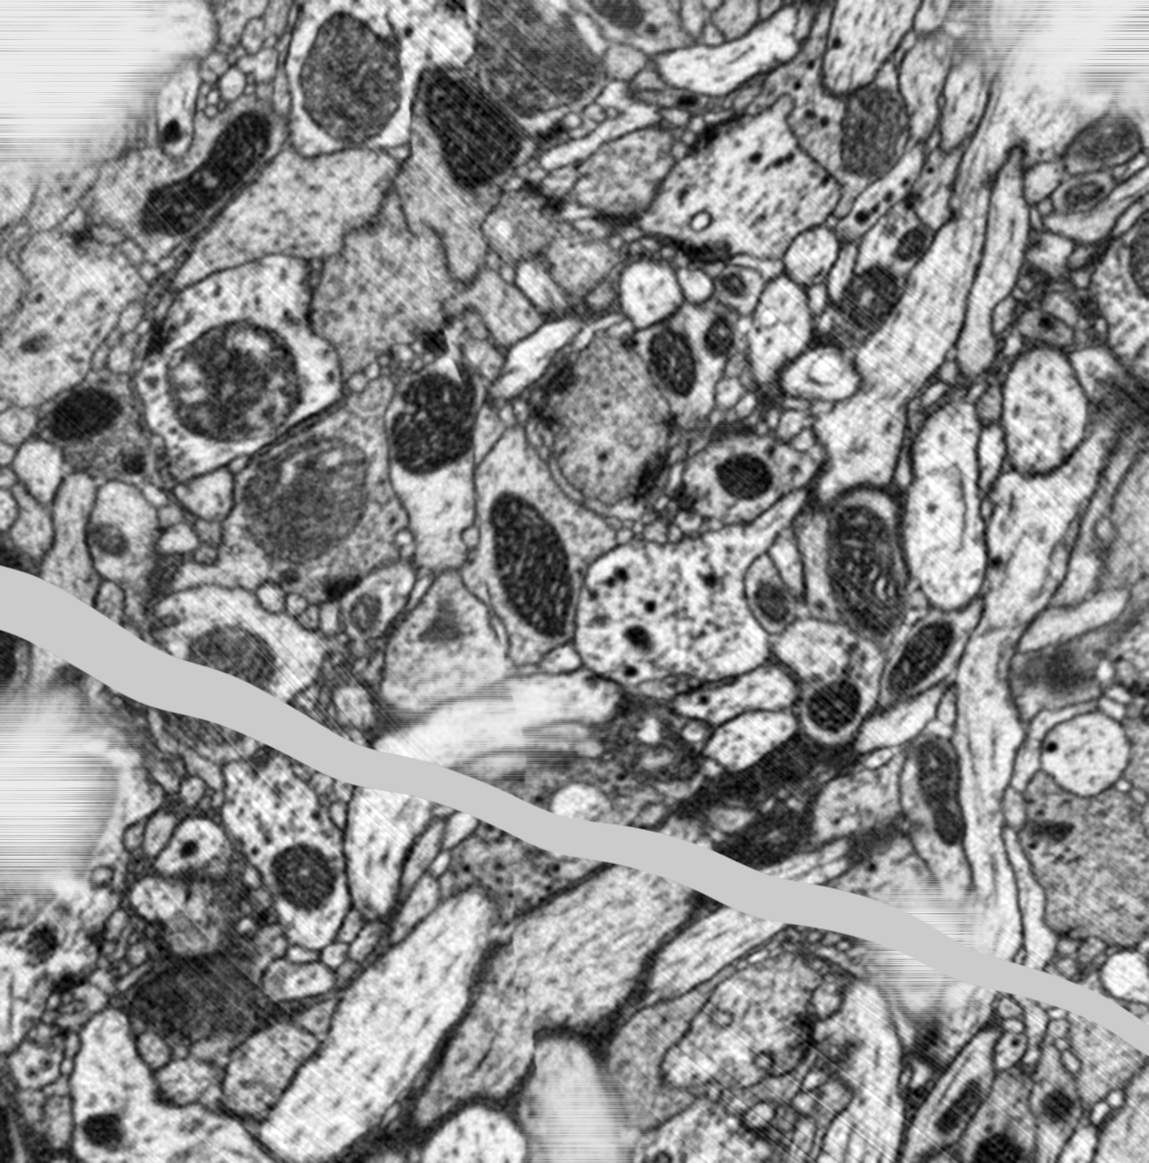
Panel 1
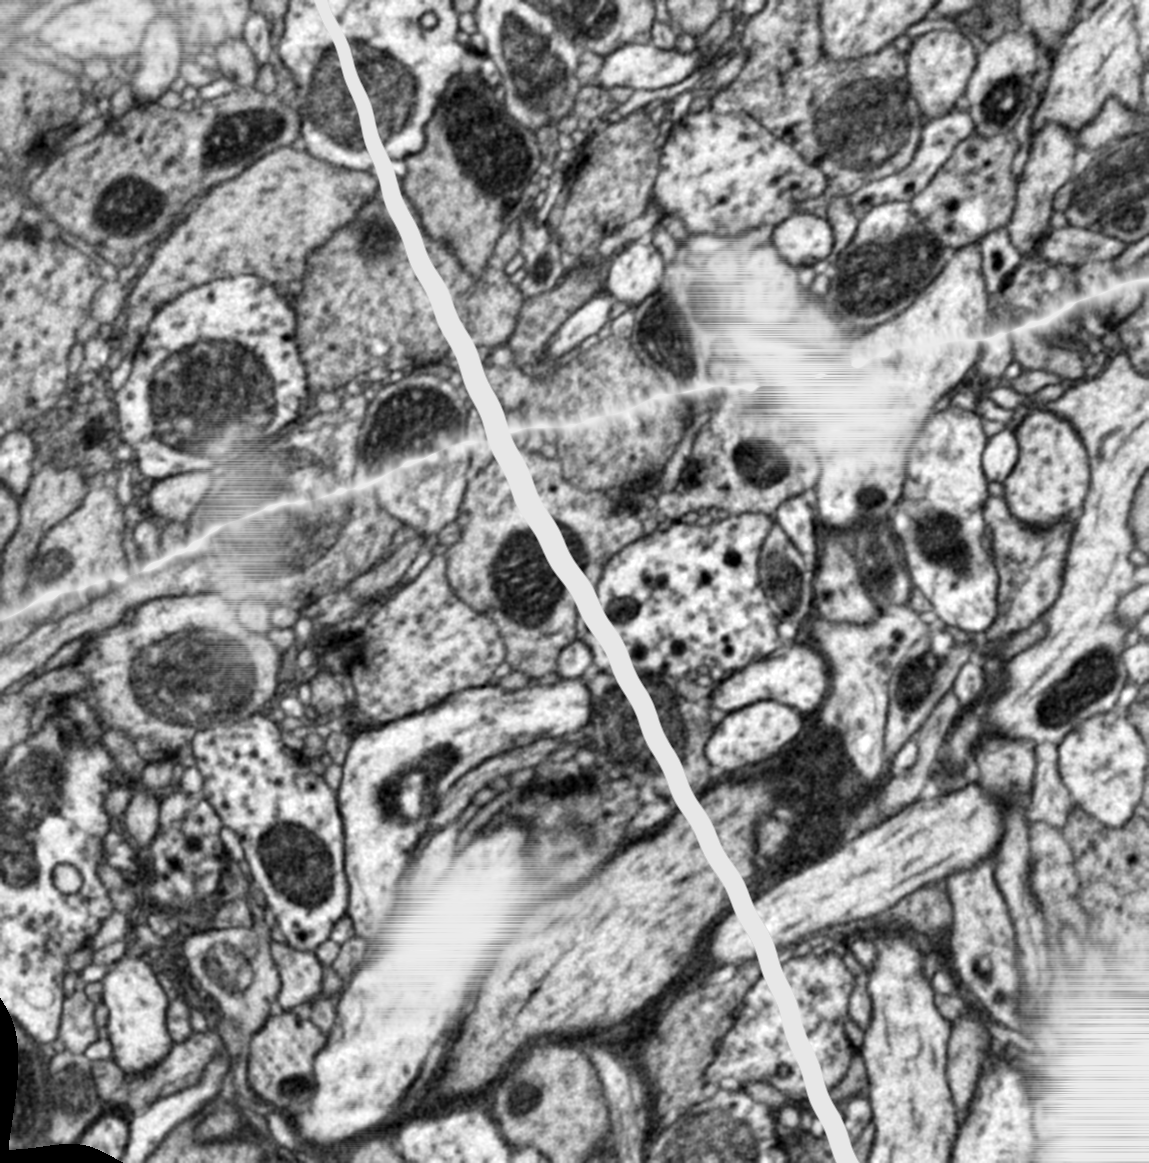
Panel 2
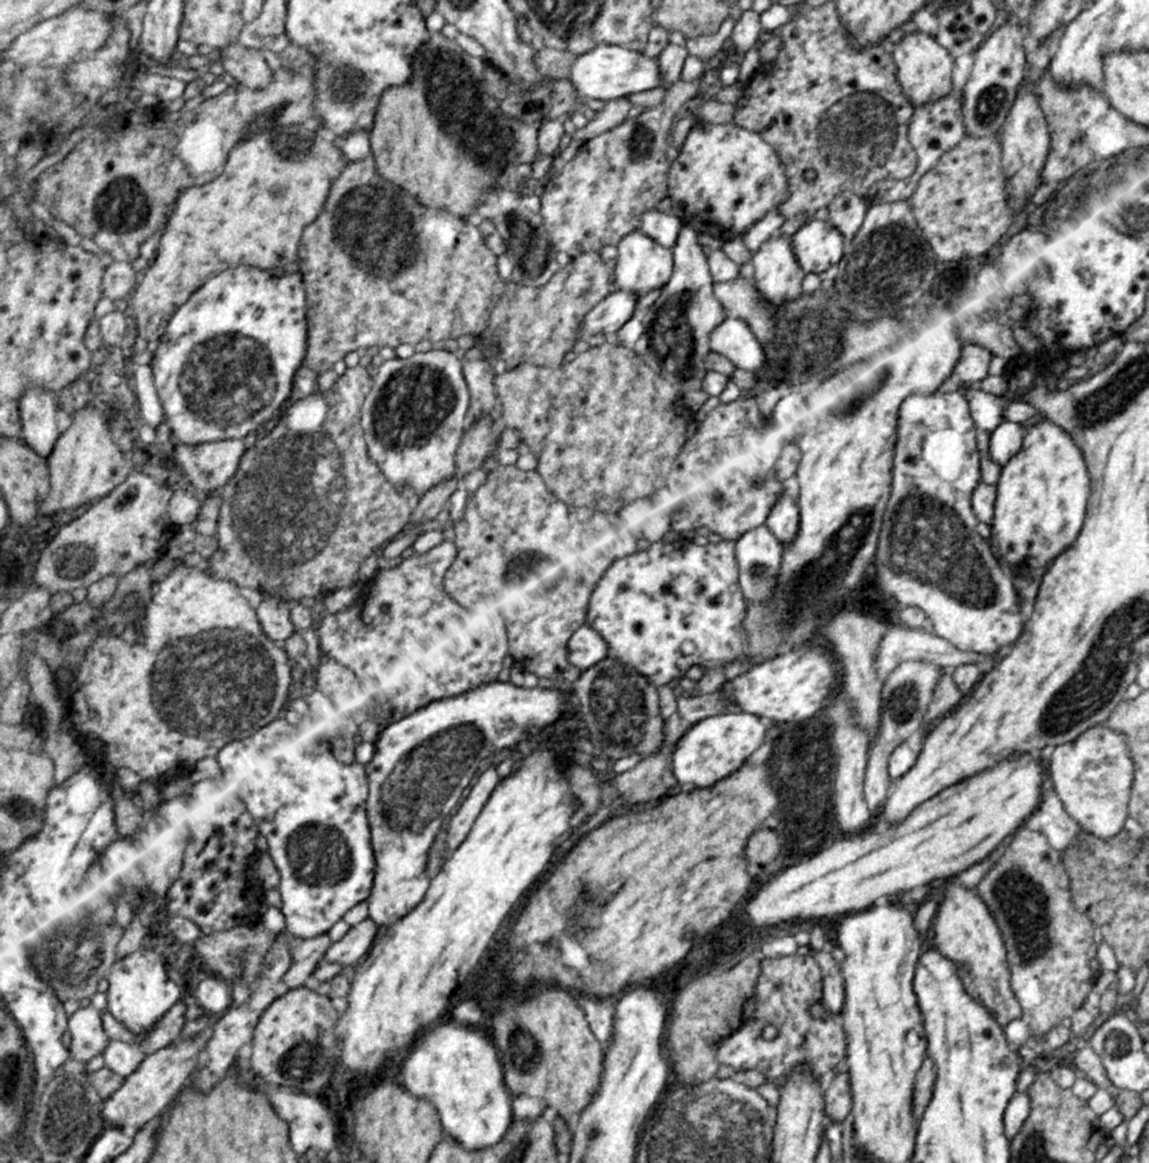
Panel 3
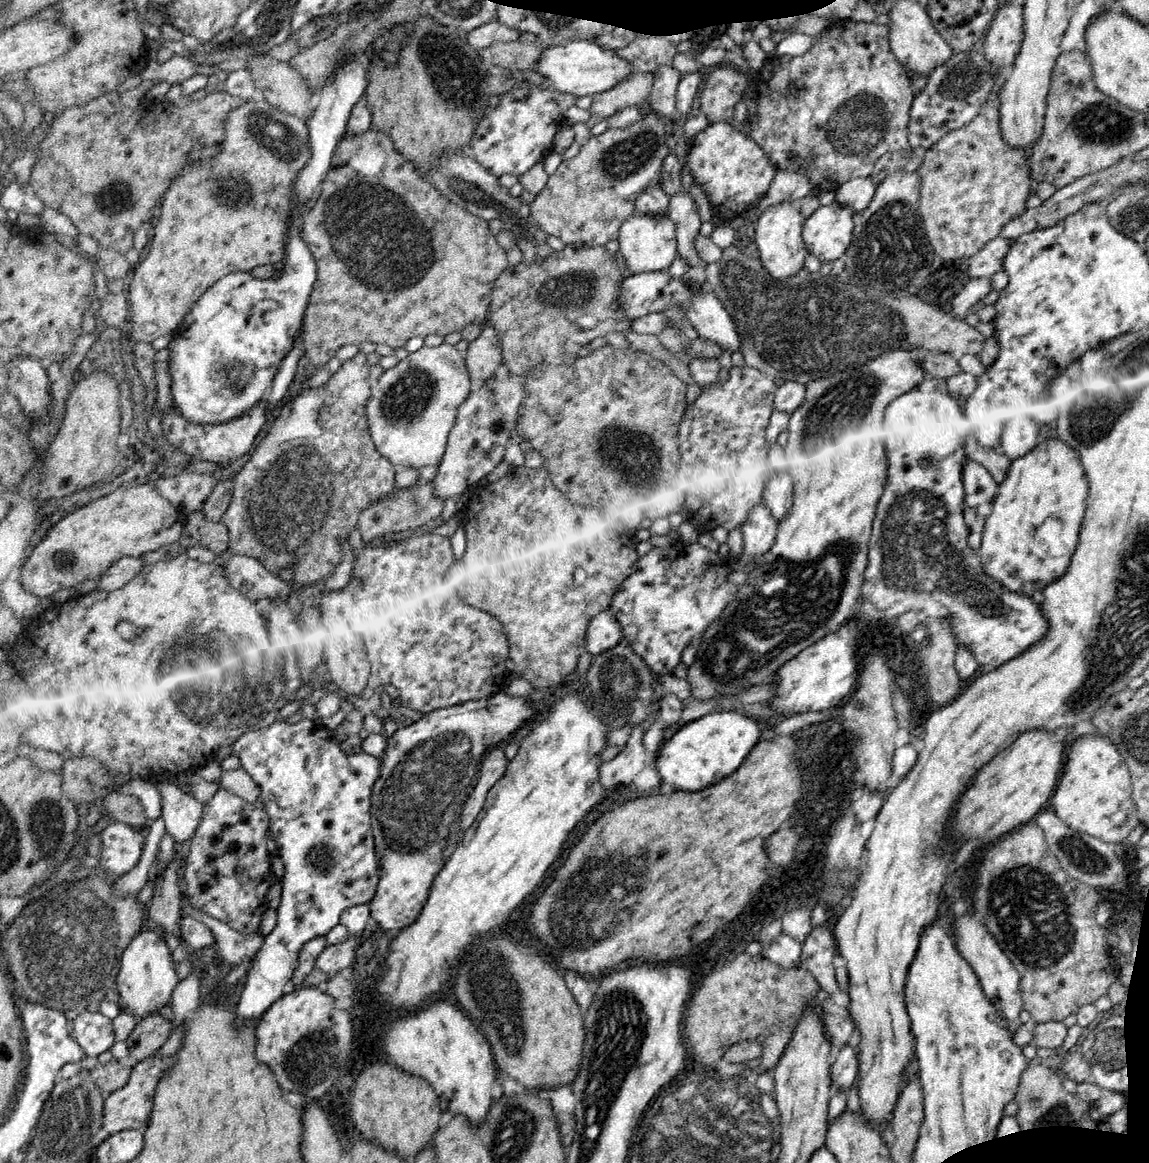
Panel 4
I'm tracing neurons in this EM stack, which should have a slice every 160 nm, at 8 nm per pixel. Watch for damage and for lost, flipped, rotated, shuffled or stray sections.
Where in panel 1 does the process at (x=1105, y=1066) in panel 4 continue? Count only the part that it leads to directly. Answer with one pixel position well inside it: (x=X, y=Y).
(x=1126, y=973)

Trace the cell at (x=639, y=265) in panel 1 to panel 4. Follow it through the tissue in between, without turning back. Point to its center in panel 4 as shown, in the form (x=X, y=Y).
(x=649, y=245)

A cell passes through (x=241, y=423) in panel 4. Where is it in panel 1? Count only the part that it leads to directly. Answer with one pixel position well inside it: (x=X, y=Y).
(x=209, y=498)

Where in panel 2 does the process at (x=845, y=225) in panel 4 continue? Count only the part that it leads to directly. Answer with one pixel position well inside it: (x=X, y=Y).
(x=805, y=241)

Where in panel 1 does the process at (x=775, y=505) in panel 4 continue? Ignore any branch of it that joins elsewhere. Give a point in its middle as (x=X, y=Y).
(x=785, y=555)

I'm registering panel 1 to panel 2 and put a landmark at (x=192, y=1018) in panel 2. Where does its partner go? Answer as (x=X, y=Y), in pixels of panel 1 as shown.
(x=162, y=1043)

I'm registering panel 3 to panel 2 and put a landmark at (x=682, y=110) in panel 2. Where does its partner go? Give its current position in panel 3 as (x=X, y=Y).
(x=686, y=119)

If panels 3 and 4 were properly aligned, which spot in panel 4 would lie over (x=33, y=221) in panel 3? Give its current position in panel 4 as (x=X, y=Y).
(x=32, y=219)

